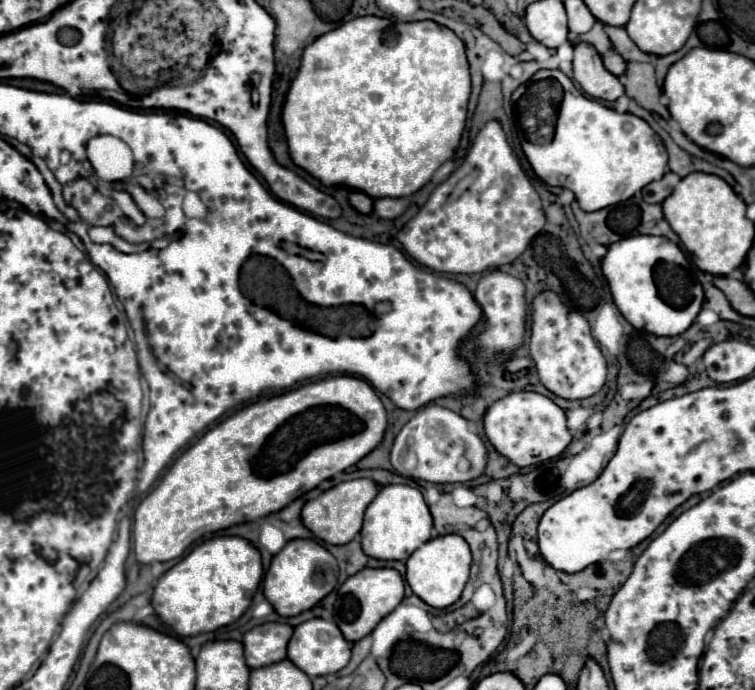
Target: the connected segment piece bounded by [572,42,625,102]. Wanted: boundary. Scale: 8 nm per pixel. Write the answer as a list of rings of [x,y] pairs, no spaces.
[[[581,42],[574,46],[572,67],[574,80],[585,95],[613,102],[625,94],[625,86],[603,66],[591,44]]]

